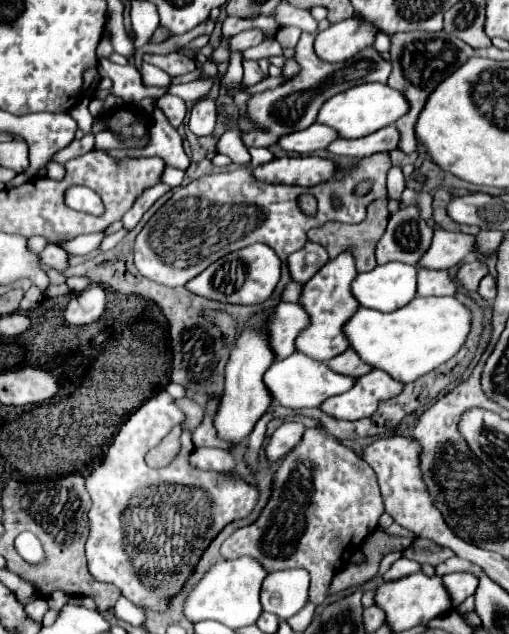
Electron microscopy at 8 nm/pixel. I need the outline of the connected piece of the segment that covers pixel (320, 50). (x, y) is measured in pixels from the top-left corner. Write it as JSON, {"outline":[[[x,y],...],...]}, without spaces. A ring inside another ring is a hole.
{"outline":[[[356,17],[334,23],[326,31],[320,31],[314,41],[314,51],[318,59],[328,63],[340,63],[354,57],[364,47],[374,43],[378,29],[370,21],[360,21]]]}

